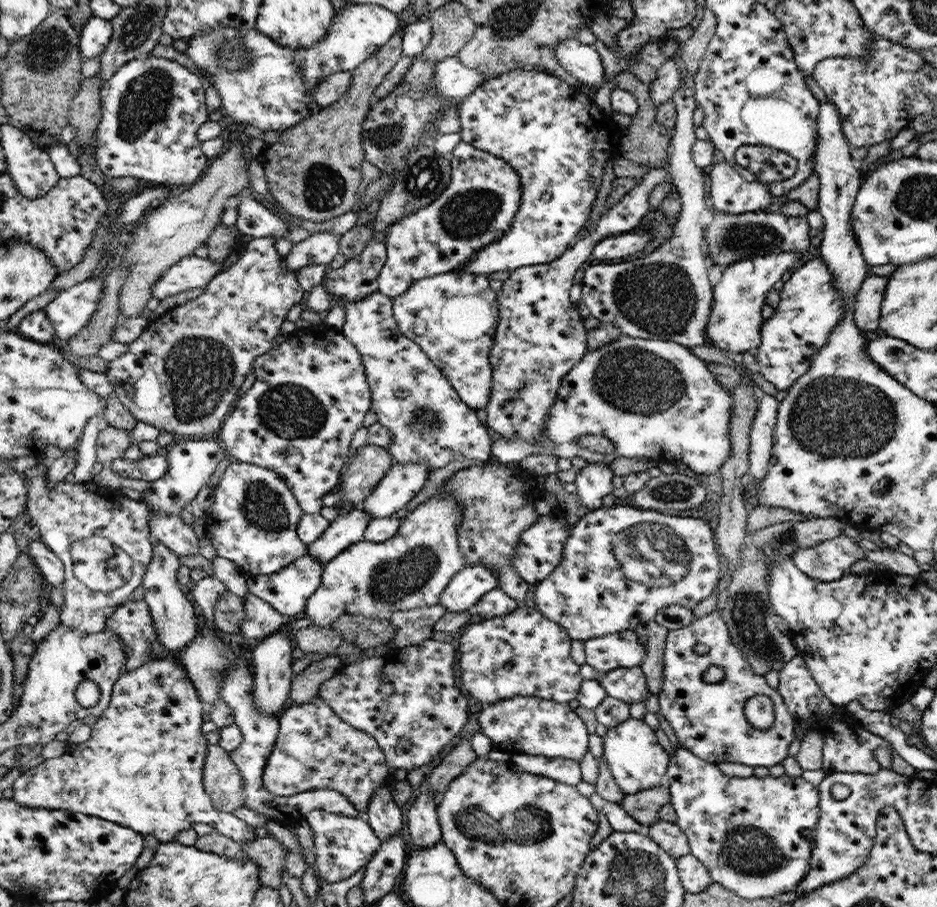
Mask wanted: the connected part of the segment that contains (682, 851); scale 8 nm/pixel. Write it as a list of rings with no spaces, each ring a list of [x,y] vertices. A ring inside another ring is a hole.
[[[659,820],[645,829],[650,838],[675,859],[690,852],[689,842],[684,831],[676,824]]]

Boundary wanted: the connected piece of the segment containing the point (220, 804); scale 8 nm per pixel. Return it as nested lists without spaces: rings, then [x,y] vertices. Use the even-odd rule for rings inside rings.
[[[210,744],[206,754],[205,788],[218,811],[233,813],[244,806],[242,775],[219,744]]]

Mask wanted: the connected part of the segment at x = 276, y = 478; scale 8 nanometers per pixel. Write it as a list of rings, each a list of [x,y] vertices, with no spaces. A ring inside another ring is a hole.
[[[232,462],[226,467],[222,478],[214,491],[214,503],[207,515],[207,530],[218,557],[235,561],[244,574],[276,574],[285,569],[292,561],[309,553],[309,545],[303,543],[297,535],[297,526],[304,514],[304,509],[297,501],[289,484],[277,471],[266,467],[241,462]]]

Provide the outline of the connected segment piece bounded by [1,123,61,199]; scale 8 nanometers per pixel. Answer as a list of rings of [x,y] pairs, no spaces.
[[[8,123],[1,126],[1,144],[5,149],[6,167],[9,168],[11,178],[14,179],[15,186],[25,198],[43,198],[46,194],[51,194],[54,186],[61,181],[60,175],[48,156],[48,152],[39,148],[30,138],[30,134],[21,131],[18,127]]]

